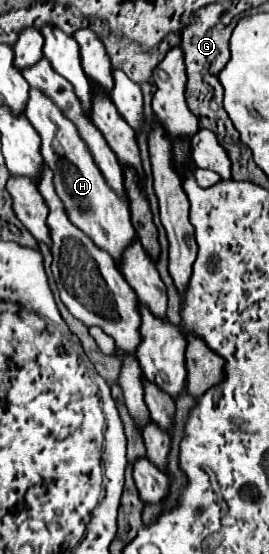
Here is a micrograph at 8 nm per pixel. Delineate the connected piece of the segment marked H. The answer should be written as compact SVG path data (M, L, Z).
M31 89L25 107L25 117L31 121L31 125L41 137L41 155L53 171L55 191L65 205L69 221L79 227L85 235L89 235L91 241L97 243L99 249L107 251L113 257L115 265L119 265L125 249L135 241L135 229L131 225L127 201L123 201L111 191L101 171L93 163L83 139L77 135L77 129L49 97Z

